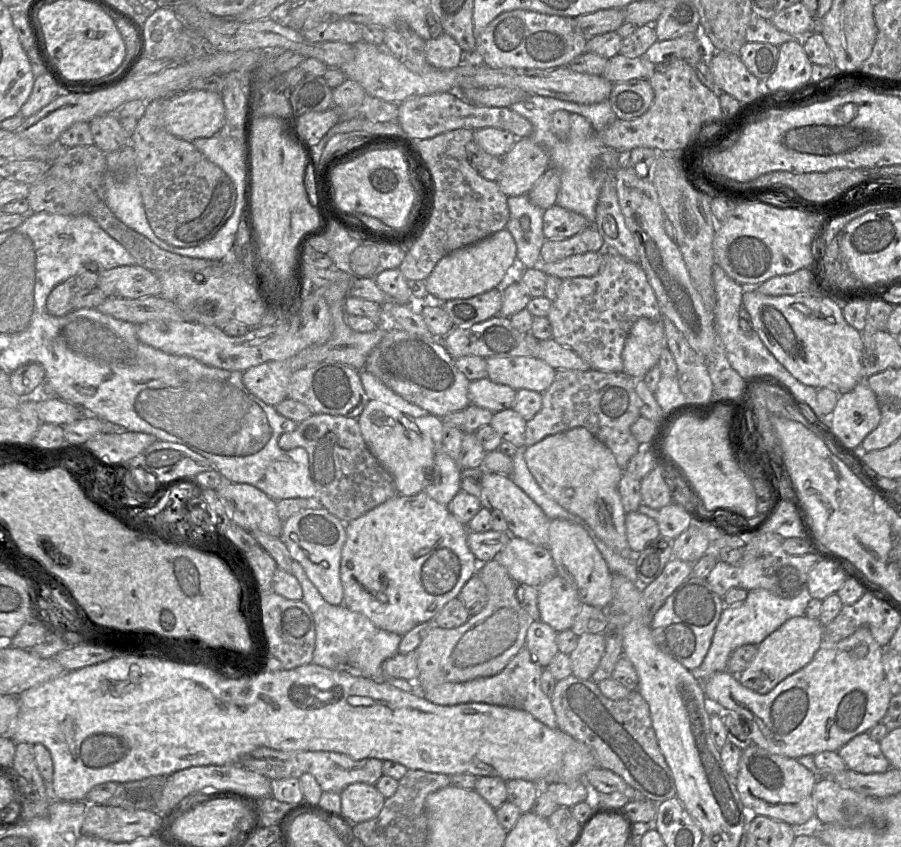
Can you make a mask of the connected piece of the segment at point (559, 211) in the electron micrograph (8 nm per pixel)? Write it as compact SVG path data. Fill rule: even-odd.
M557 204L544 211L543 233L545 239L564 240L578 234L591 225L582 215Z

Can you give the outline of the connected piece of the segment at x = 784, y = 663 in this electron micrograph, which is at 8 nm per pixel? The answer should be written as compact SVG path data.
M805 615L790 618L758 645L757 654L747 668L738 674L738 680L755 692L768 693L779 682L805 667L813 659L822 646L823 627L819 619Z

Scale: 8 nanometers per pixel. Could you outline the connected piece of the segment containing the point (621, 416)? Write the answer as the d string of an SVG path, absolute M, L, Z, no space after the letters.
M559 369L550 387L542 393L540 410L526 424L525 447L547 436L584 427L614 454L617 464L625 469L640 450L640 443L631 433L631 426L640 417L636 379L622 372Z

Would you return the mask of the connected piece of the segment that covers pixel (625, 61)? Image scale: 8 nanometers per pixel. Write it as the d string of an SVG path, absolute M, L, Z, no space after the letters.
M617 54L609 58L601 76L611 83L626 82L632 79L649 79L654 73L655 64L641 59L628 58Z

